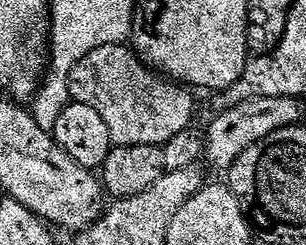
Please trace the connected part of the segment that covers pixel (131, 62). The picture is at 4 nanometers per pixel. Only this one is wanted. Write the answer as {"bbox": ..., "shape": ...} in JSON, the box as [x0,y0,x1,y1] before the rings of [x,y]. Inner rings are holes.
{"bbox":[70,44,195,146],"shape":[[[126,44],[100,46],[85,56],[70,75],[70,95],[77,103],[92,106],[104,118],[114,146],[164,146],[195,123],[195,93],[189,87],[163,78]]]}

